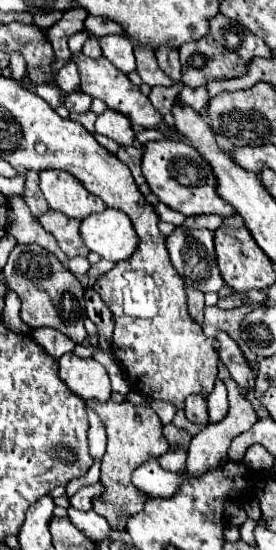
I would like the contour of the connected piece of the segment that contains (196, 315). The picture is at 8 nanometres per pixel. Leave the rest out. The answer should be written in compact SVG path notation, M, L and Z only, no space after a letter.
M188 289L186 295L188 295L188 313L190 313L190 317L198 325L202 325L204 323L204 295L196 293L196 289Z

